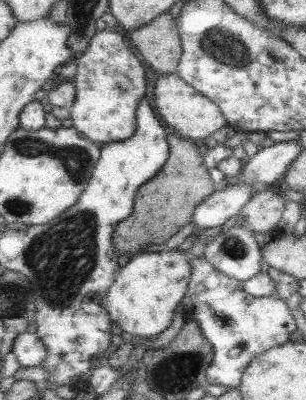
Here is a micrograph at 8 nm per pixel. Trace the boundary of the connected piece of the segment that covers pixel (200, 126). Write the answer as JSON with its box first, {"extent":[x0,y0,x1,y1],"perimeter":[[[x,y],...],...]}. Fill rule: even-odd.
{"extent":[153,73,228,139],"perimeter":[[[177,73],[157,74],[154,84],[153,95],[155,96],[156,110],[164,118],[165,124],[174,132],[185,139],[197,139],[212,136],[216,130],[222,130],[228,126],[228,119],[224,116],[223,110],[212,102],[212,99],[204,96],[195,86],[184,82]]]}

